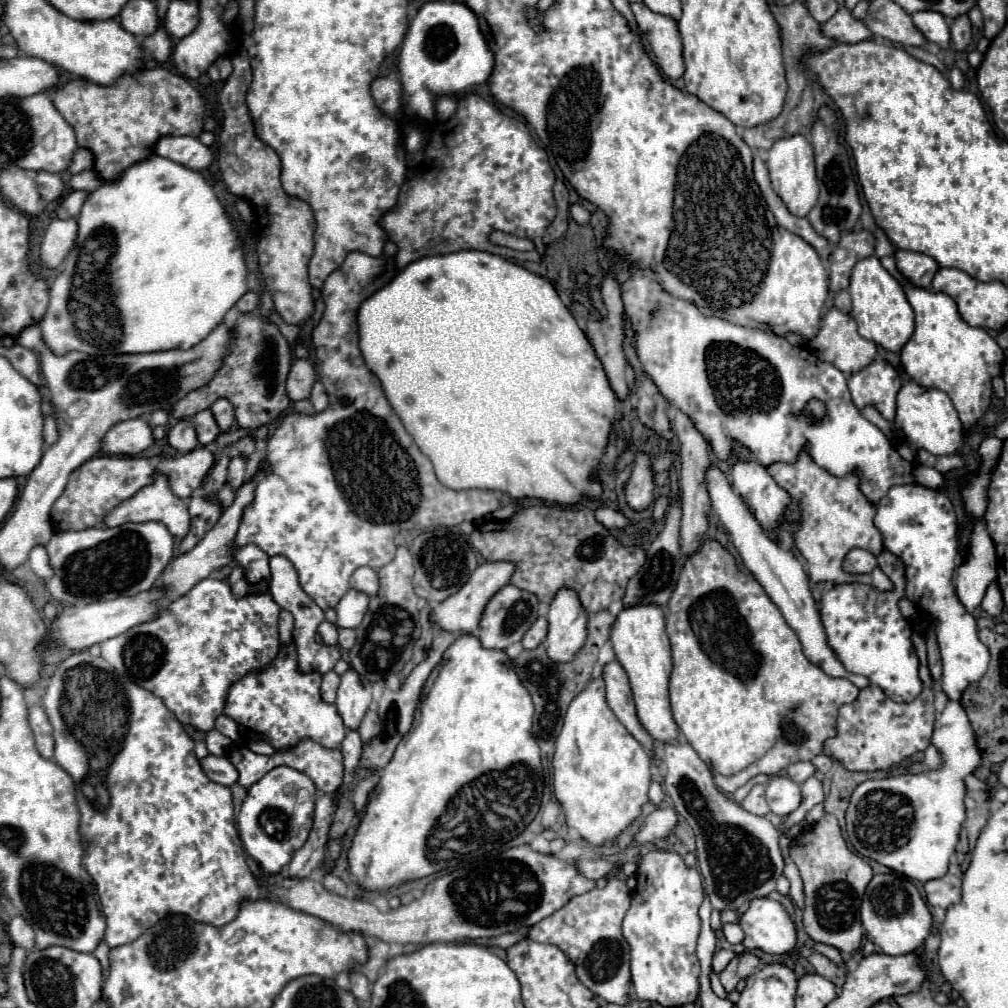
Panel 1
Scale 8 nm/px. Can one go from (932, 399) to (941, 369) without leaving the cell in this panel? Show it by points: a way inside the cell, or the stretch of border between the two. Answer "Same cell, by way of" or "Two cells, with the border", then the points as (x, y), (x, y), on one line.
Two cells, with the border (907, 378), (913, 379), (919, 386), (936, 388), (947, 393), (947, 396), (952, 400), (953, 406), (957, 409), (963, 426), (968, 431)

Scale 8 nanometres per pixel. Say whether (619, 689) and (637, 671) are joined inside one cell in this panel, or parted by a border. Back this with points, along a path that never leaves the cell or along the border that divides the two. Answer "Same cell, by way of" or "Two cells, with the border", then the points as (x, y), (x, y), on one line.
Two cells, with the border (616, 659), (623, 666), (629, 677), (637, 718), (658, 747)

